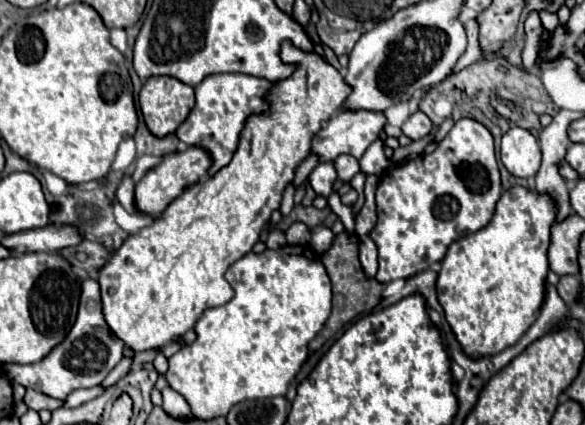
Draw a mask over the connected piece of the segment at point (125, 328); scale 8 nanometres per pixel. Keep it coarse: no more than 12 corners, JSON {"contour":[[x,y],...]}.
{"contour":[[319,54],[247,120],[231,164],[101,268],[103,316],[161,350],[235,292],[251,252],[351,94]]}

